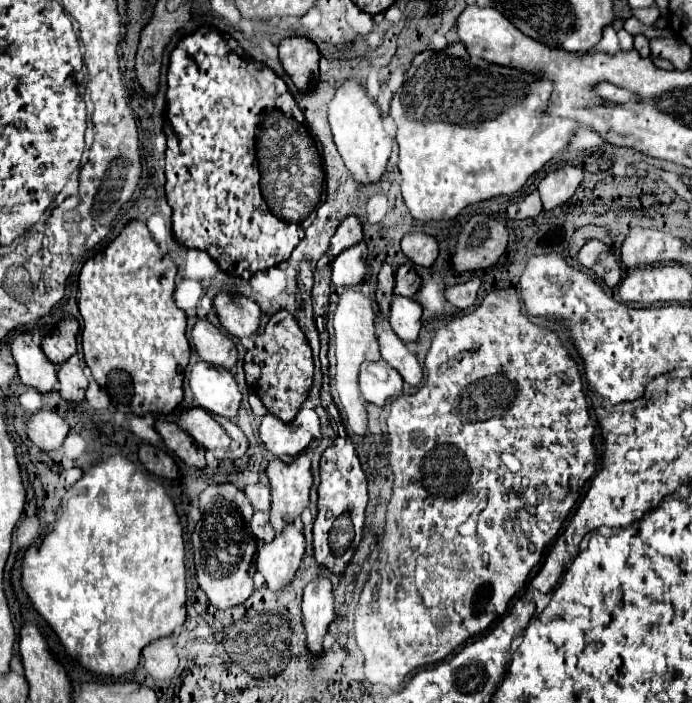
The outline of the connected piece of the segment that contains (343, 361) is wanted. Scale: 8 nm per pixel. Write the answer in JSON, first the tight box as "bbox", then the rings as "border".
{"bbox":[333,286,379,436],"border":[[[349,286],[345,292],[339,296],[339,304],[333,316],[333,326],[335,326],[335,356],[337,356],[337,392],[339,400],[345,408],[347,422],[351,430],[359,436],[367,432],[367,410],[365,402],[361,400],[359,394],[359,384],[357,384],[357,374],[359,366],[365,360],[379,360],[379,344],[377,344],[377,334],[375,334],[375,312],[373,312],[373,300],[365,294],[361,294],[357,288]]]}

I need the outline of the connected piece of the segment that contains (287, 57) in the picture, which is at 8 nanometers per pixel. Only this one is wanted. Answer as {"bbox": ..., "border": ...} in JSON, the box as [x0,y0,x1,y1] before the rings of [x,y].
{"bbox":[279,36,319,92],"border":[[[303,36],[285,38],[279,44],[279,60],[299,92],[305,92],[319,76],[319,48]]]}

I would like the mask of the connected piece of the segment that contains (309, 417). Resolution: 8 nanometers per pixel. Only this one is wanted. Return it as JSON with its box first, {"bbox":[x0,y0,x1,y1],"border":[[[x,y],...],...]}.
{"bbox":[259,408,321,462],"border":[[[301,408],[293,422],[281,422],[275,414],[265,414],[259,436],[267,450],[283,462],[293,462],[305,448],[315,448],[321,440],[319,416],[315,410]]]}

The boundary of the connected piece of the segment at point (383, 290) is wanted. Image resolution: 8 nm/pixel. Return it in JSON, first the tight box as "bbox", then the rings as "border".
{"bbox":[377,262,395,318],"border":[[[383,262],[379,276],[377,276],[377,304],[379,304],[383,318],[387,316],[387,310],[391,306],[393,288],[395,288],[395,268],[391,264]]]}

